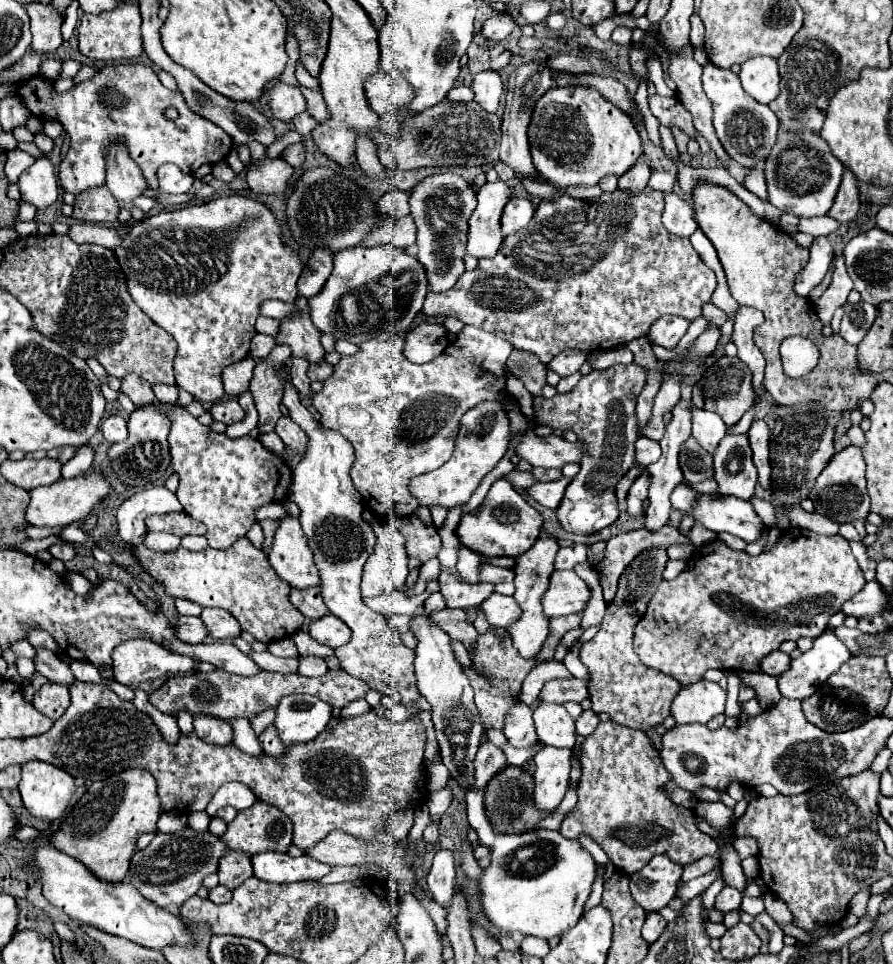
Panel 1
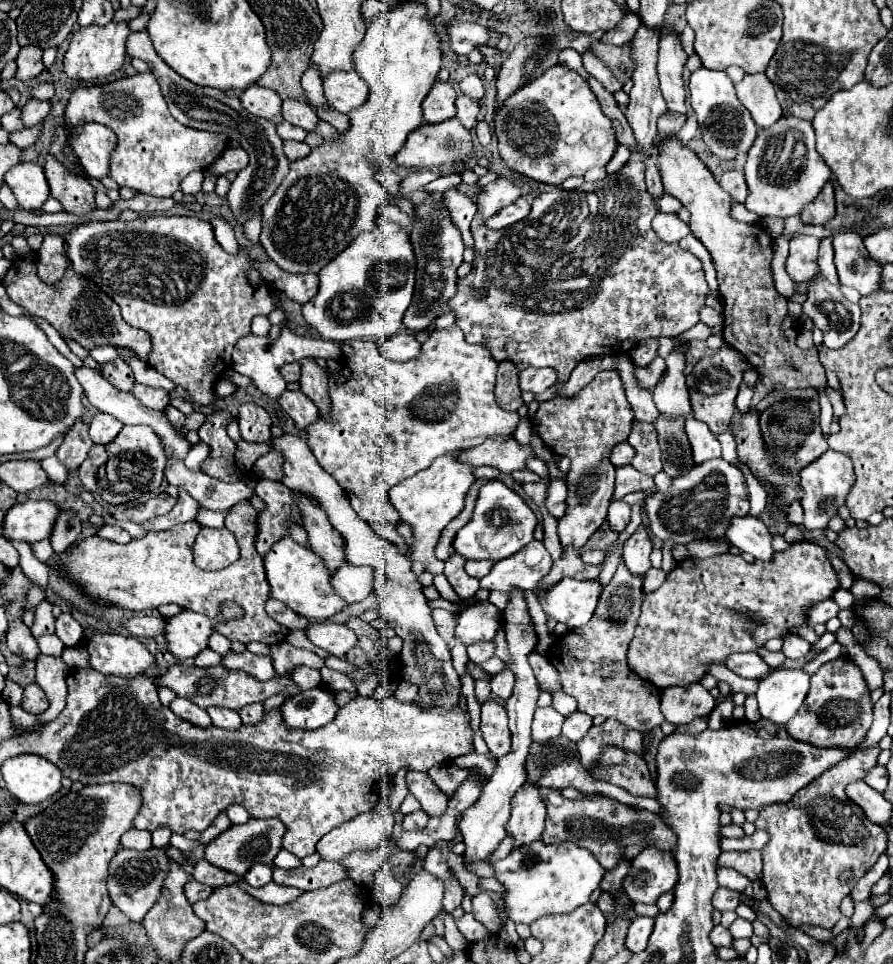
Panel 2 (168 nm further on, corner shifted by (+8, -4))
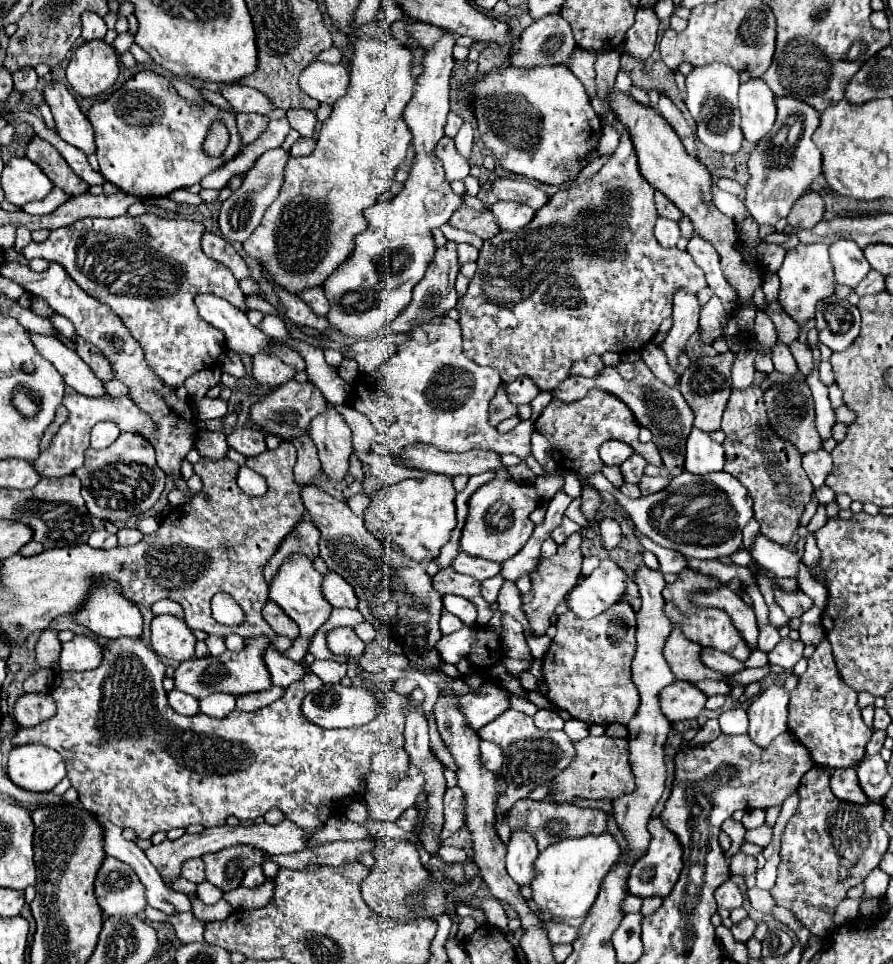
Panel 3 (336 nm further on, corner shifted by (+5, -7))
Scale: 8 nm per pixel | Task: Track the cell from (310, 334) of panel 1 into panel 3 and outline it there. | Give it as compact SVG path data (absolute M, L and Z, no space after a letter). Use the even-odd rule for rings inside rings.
M326 404L324 414L318 414L310 422L310 438L318 448L322 468L336 482L348 474L348 458L352 454L350 436L352 432L346 420L332 404Z

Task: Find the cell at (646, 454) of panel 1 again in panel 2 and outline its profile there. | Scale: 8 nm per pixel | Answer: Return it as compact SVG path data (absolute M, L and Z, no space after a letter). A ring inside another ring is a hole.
M623 441L623 443L619 443L619 445L615 445L615 447L611 449L611 463L613 463L615 467L619 467L619 465L629 465L629 461L633 459L633 455L635 455L635 449L633 449L627 441Z

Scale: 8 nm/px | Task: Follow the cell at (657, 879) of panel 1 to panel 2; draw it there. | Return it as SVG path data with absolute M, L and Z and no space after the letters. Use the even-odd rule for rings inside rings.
M647 847L633 859L623 889L633 903L655 903L659 895L671 891L675 883L677 863L673 853Z

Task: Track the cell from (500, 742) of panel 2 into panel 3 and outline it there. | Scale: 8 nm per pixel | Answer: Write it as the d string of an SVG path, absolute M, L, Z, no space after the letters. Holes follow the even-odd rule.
M480 742L480 750L482 750L482 762L486 762L486 768L490 772L498 772L504 764L504 752L502 746L496 742Z

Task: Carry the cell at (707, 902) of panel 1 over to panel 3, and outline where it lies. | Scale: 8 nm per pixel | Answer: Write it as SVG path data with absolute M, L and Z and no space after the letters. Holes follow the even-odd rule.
M728 818L724 824L722 824L722 830L730 836L730 840L732 840L732 846L730 846L730 850L726 852L726 864L730 864L730 858L736 854L736 852L740 852L740 844L742 844L742 838L744 838L744 834L746 834L746 828L740 824L740 822L734 822L732 818Z

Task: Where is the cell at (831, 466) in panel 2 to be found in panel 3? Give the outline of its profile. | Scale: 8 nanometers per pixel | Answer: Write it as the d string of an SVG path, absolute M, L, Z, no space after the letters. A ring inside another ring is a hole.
M818 450L814 454L804 454L802 456L802 468L806 470L814 490L824 486L828 474L834 470L834 460L826 450Z

